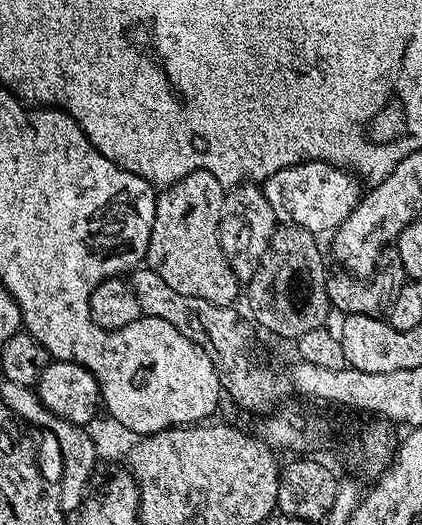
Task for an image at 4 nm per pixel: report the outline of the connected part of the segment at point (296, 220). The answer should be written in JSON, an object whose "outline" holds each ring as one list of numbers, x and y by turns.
{"outline":[[302,160,268,176,263,182,267,202,282,224,305,227,314,234,332,233,355,210,359,201,357,184,352,171,322,160]]}

